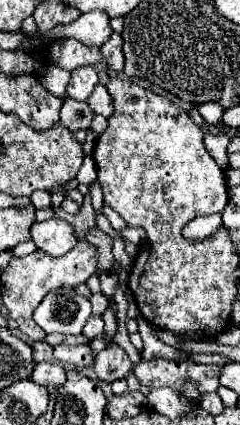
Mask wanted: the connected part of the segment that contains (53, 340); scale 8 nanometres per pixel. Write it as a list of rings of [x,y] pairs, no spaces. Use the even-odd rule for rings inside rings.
[[[46,335],[44,341],[50,345],[50,347],[58,347],[58,345],[80,345],[80,343],[86,343],[84,335],[78,335],[78,337],[64,337],[64,335]]]

